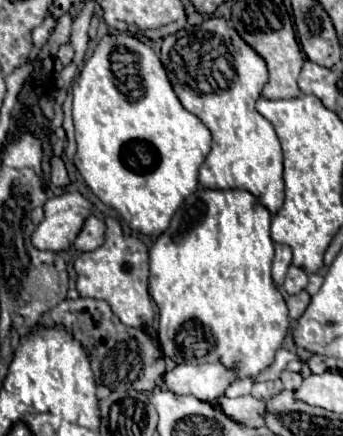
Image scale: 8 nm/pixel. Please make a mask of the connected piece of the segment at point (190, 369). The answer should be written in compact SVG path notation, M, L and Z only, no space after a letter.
M179 363L163 379L175 395L193 395L213 403L235 381L235 373L223 369L221 363Z

